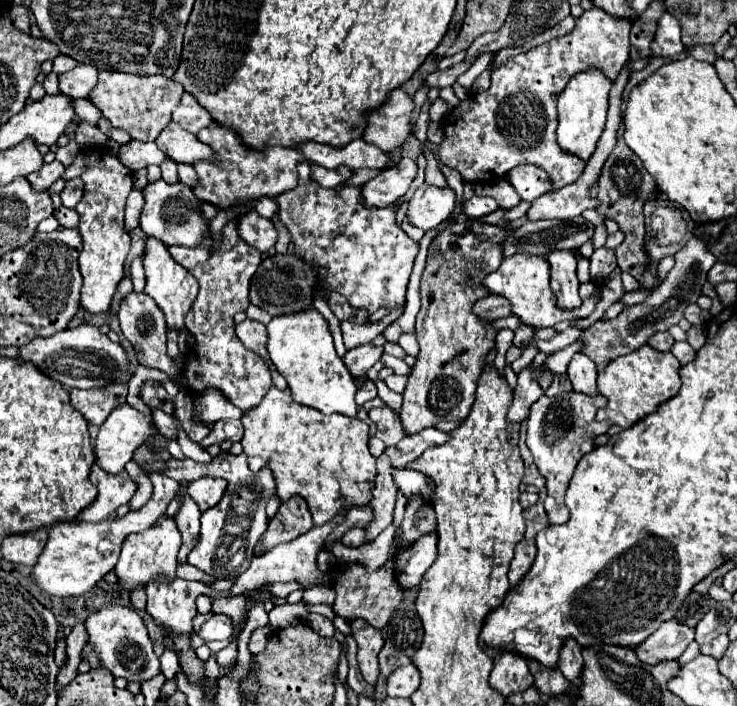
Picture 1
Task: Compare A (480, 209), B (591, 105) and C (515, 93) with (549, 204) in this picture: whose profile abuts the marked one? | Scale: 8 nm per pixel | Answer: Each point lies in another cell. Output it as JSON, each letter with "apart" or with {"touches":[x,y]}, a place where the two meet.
{"A":"apart","B":{"touches":[604,123]},"C":{"touches":[571,182]}}

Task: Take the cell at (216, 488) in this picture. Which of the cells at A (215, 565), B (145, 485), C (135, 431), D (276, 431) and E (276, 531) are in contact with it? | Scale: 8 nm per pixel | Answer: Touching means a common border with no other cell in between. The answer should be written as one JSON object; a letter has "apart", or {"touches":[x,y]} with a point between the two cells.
{"A":{"touches":[213,477]},"B":"apart","C":"apart","D":"apart","E":"apart"}

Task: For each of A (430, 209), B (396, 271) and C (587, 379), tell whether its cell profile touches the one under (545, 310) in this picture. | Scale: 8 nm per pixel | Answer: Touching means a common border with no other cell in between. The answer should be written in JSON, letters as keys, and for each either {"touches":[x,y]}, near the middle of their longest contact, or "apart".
{"A":"apart","B":"apart","C":"apart"}

